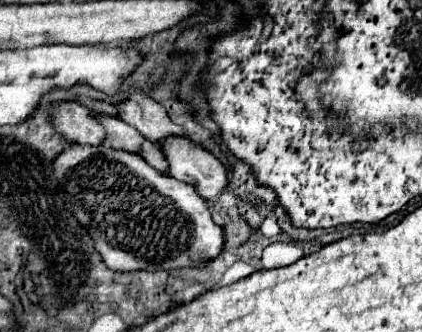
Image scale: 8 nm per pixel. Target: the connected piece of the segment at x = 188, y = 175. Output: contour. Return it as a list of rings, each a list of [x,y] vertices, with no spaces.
[[[168,135],[162,139],[160,149],[168,161],[168,173],[174,179],[196,185],[196,191],[206,201],[222,193],[226,185],[226,169],[202,145],[188,137]]]

